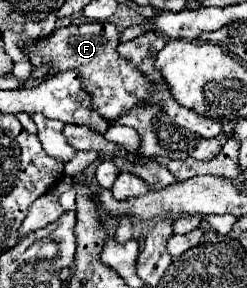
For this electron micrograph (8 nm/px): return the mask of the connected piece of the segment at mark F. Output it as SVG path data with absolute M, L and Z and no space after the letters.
M84 22L84 24L70 24L64 28L56 28L50 36L42 38L42 40L34 40L34 44L22 44L22 50L26 54L30 54L30 64L34 66L48 66L48 74L44 80L48 80L50 76L58 74L58 72L66 72L66 70L76 70L80 74L82 80L82 88L88 92L88 96L92 98L92 108L112 120L118 118L120 114L128 112L134 104L148 100L152 104L162 104L164 112L172 118L172 122L176 122L178 126L196 132L202 138L214 138L214 136L222 136L222 124L214 122L210 118L204 118L188 108L182 108L176 104L176 100L170 96L170 90L166 88L166 84L160 86L160 90L154 90L150 80L146 76L142 76L130 62L126 62L124 58L120 58L116 54L116 46L118 46L118 30L114 24L102 24L102 22Z

